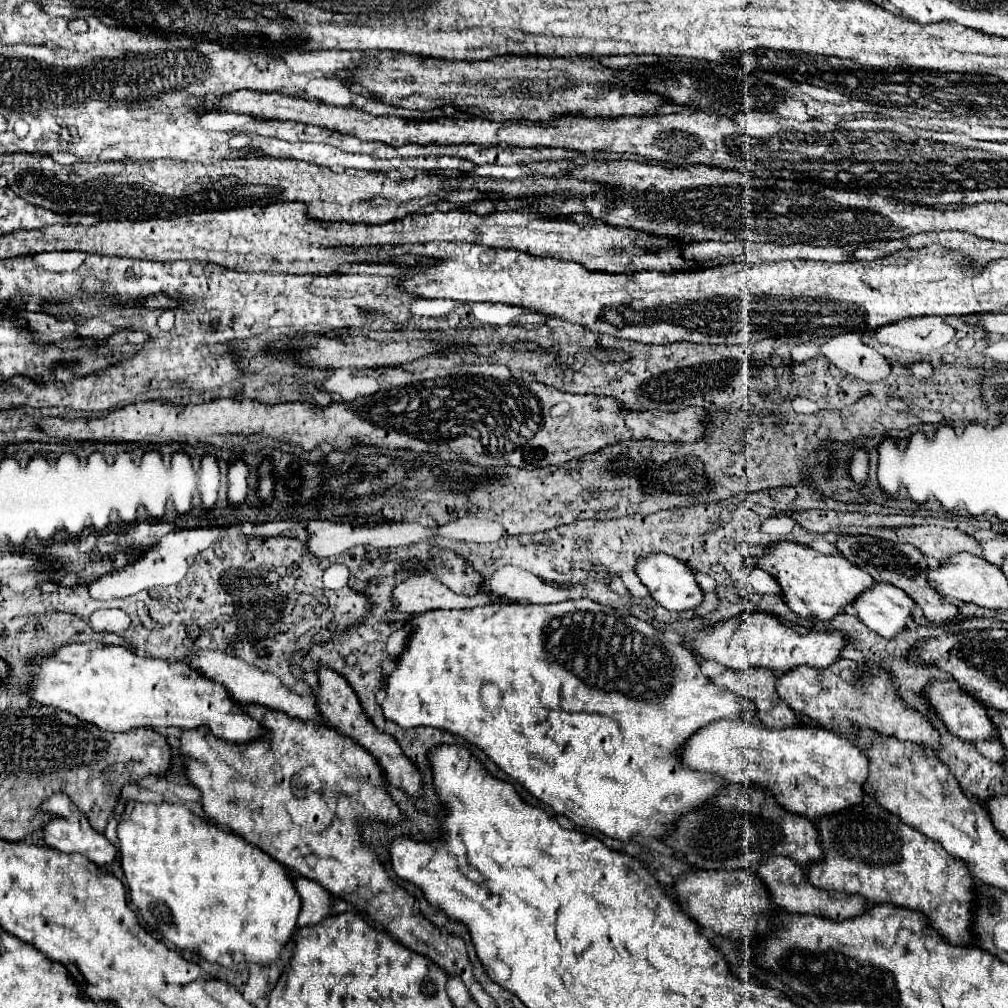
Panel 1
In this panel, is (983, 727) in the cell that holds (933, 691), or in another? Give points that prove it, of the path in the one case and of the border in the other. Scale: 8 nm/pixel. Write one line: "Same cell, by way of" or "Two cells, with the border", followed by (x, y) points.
Same cell, by way of (947, 700), (962, 702), (970, 709)

